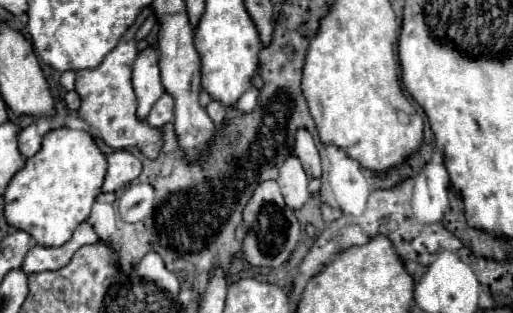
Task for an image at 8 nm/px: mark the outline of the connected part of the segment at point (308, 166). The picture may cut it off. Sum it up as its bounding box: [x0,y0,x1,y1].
[294,127,320,177]

